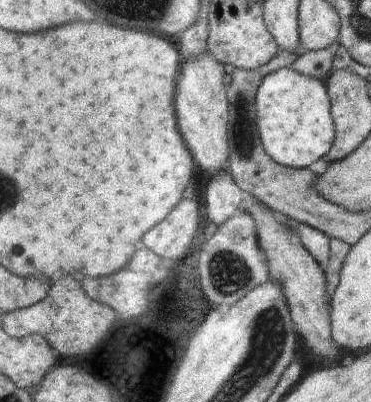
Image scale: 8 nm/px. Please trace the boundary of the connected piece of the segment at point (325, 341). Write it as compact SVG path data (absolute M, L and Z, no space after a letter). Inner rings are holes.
M252 199L252 201L253 205L245 209L245 213L249 213L255 220L255 227L258 227L259 247L263 248L270 266L270 279L281 283L281 291L285 295L289 311L293 311L293 319L299 329L299 335L303 336L305 346L310 353L321 359L325 366L339 365L341 348L331 337L331 302L327 297L324 268L319 267L314 256L301 243L299 235L291 231L287 223L280 221L277 223L270 209L258 200Z

